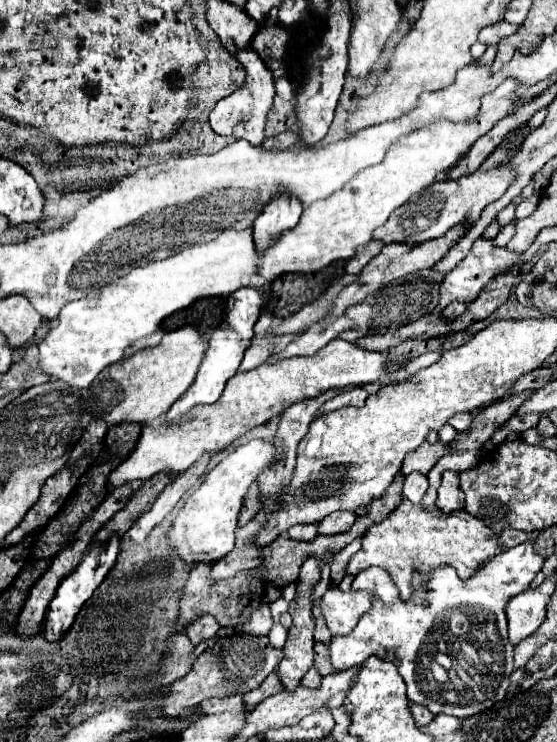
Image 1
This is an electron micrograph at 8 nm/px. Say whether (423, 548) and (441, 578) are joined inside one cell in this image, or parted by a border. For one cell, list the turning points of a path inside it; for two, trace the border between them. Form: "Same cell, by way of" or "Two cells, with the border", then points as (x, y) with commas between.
Two cells, with the border (412, 583), (413, 572), (418, 571), (424, 580), (428, 580), (430, 573), (434, 569), (445, 566), (453, 567), (460, 579), (469, 579)

